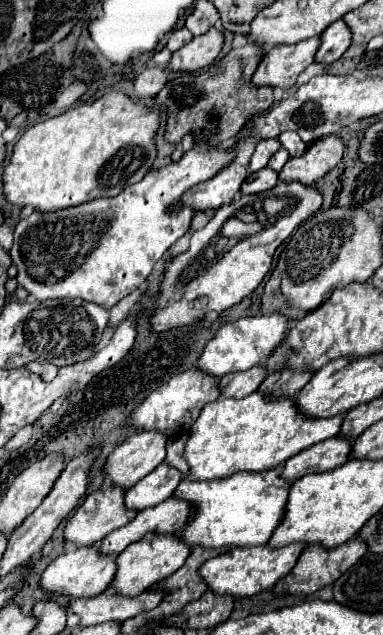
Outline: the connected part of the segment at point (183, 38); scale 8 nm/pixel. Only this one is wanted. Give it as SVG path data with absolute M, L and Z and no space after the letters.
M178 28L178 30L172 30L172 32L170 32L170 38L168 38L166 48L168 48L170 52L174 52L174 50L182 48L184 44L188 44L190 40L192 40L192 34L190 34L186 28Z

